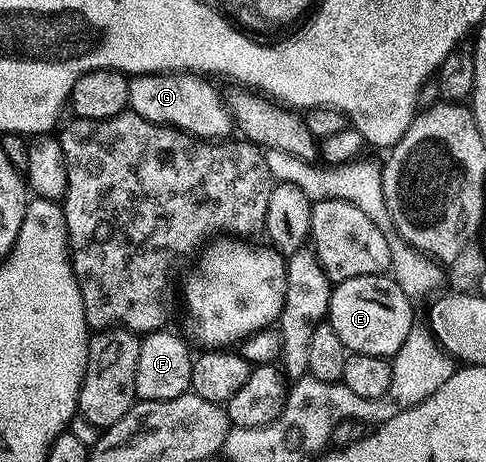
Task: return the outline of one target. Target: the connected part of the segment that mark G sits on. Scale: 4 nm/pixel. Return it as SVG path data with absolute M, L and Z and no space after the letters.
M139 73L130 77L128 87L129 112L140 115L156 125L166 125L172 129L178 129L182 133L188 133L191 137L197 137L199 141L218 143L231 136L230 128L235 128L236 122L232 116L229 104L222 102L222 97L210 85L211 82L203 76L190 73Z

